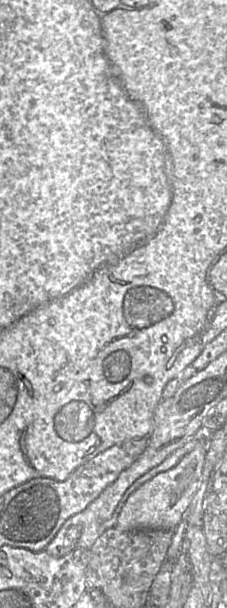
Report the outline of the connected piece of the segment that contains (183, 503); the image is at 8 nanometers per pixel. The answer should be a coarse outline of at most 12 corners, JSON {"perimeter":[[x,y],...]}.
{"perimeter":[[211,434],[133,492],[121,531],[173,531],[200,485]]}

